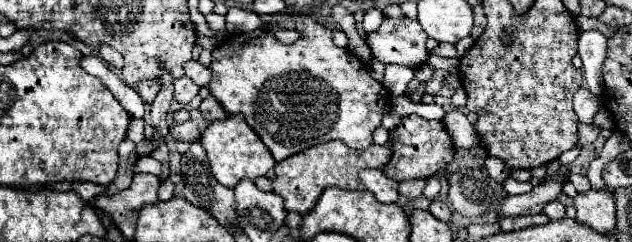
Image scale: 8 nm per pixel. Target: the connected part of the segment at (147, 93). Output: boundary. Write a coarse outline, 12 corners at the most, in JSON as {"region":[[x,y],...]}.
{"region":[[156,79],[136,83],[144,103],[152,103],[160,91]]}

